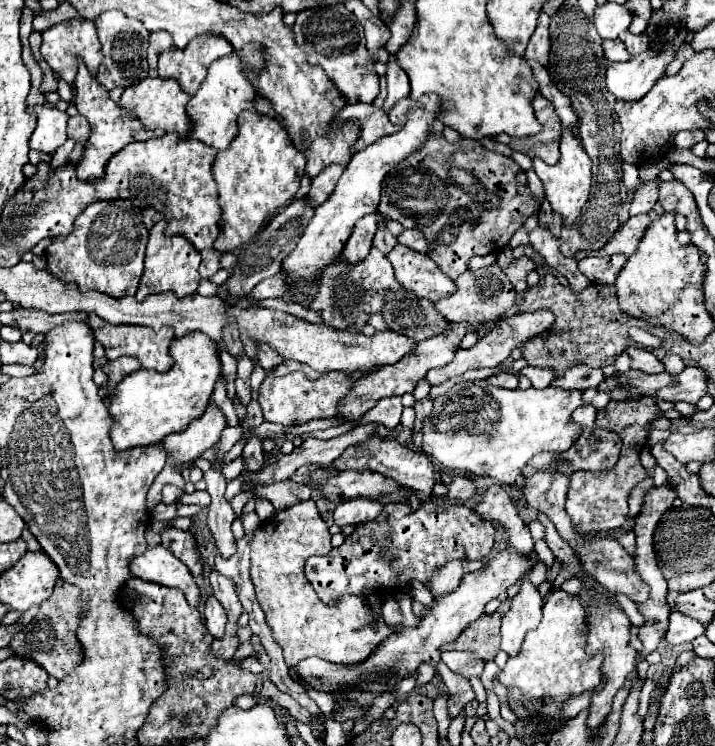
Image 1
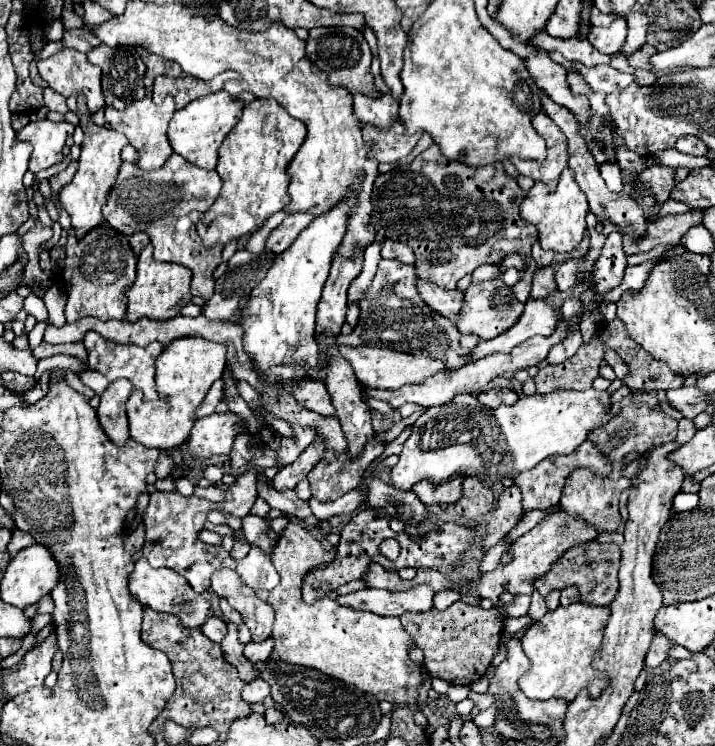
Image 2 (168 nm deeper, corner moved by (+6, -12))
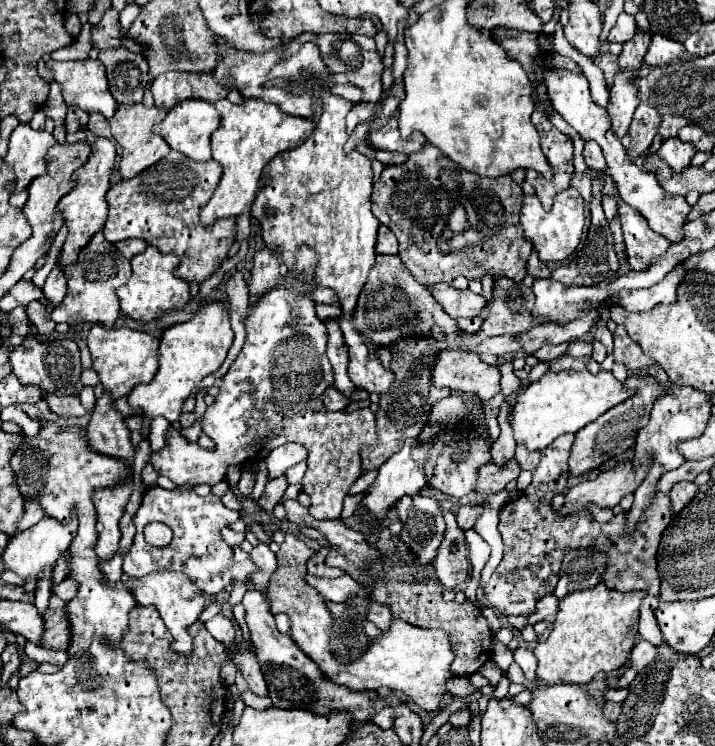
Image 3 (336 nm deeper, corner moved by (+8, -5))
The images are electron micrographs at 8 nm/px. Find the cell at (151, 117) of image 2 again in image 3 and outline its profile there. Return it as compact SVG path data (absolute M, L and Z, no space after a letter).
M143 103L139 105L121 105L115 115L109 119L111 125L111 133L115 137L115 141L121 145L123 153L121 153L121 161L117 165L121 179L131 179L135 175L139 175L141 171L145 171L147 167L151 167L153 163L157 163L159 159L163 159L171 147L161 139L161 137L151 137L151 131L157 123L163 121L163 117L167 115L165 109L157 109L157 107L145 107Z

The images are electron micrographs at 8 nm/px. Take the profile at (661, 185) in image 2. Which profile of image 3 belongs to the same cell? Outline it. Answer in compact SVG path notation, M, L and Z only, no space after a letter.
M679 137L665 139L665 143L657 151L657 155L663 161L667 161L675 173L681 173L681 169L685 169L689 165L689 161L695 153L697 153L695 145L689 143L689 141L681 141Z

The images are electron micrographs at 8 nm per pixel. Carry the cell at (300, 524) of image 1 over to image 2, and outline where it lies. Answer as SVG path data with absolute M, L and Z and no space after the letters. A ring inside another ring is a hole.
M289 522L279 536L271 560L281 582L269 592L267 604L275 610L275 624L271 638L275 642L269 660L313 668L333 676L341 682L353 684L377 700L393 704L423 704L425 692L431 688L431 678L423 674L421 666L409 660L409 634L399 618L381 618L373 612L359 612L337 602L321 602L307 606L301 600L301 578L321 562L333 560L335 552L325 552L321 542L309 534L299 522ZM423 682L423 686L419 686Z

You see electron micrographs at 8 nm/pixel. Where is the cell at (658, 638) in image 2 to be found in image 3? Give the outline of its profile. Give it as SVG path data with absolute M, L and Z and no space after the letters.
M639 639L637 645L633 647L633 651L631 651L627 669L621 673L621 677L619 677L617 683L615 683L615 689L623 689L623 687L627 687L627 685L635 679L635 675L637 675L643 667L647 667L647 665L653 661L655 653L657 653L657 647L655 647L655 645L651 645L649 641Z

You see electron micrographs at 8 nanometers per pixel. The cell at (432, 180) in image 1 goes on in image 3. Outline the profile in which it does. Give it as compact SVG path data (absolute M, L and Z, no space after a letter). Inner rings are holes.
M425 143L425 149L409 155L407 163L387 165L383 169L381 177L373 185L371 211L375 213L379 223L387 225L395 233L399 241L401 261L413 273L413 277L425 287L431 287L435 283L451 283L459 275L479 281L485 275L491 275L493 279L507 277L521 283L523 277L527 275L525 265L531 255L531 245L523 241L523 229L519 229L519 213L521 213L523 197L525 195L521 185L517 185L511 177L497 177L497 179L475 177L473 173L463 171L459 165L447 159L431 143ZM457 207L465 211L467 217L465 227L473 229L473 241L465 241L463 247L453 245L453 239L457 235L463 235L459 229L451 227L451 217L457 211Z

